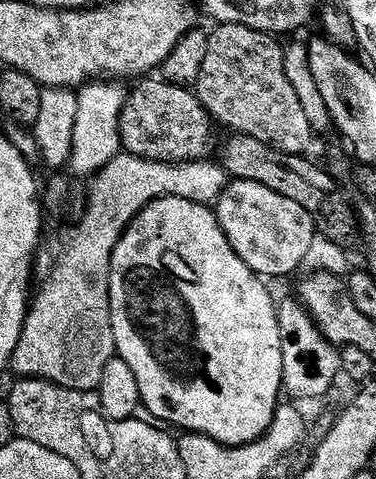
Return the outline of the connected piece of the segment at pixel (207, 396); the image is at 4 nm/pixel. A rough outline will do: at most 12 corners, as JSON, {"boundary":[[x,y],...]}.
{"boundary":[[212,207],[113,251],[117,356],[154,421],[254,443],[278,305]]}

